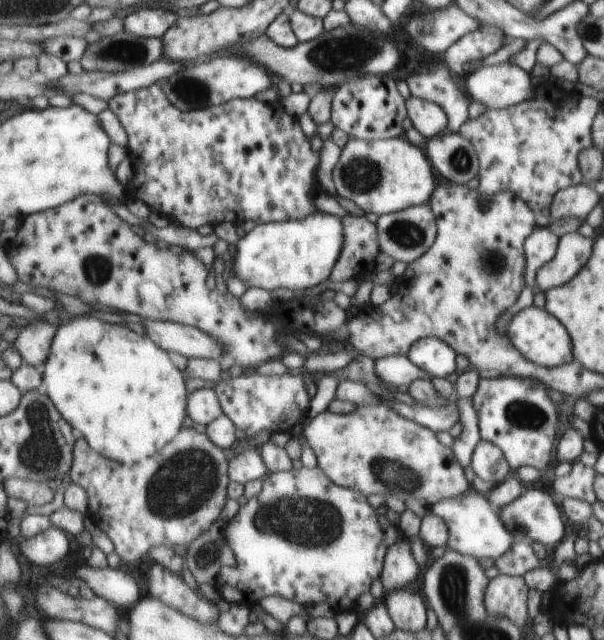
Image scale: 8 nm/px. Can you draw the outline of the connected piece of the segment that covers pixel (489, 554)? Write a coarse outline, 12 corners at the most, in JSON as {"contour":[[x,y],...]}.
{"contour":[[483,493],[435,501],[445,550],[497,560],[516,541]]}

